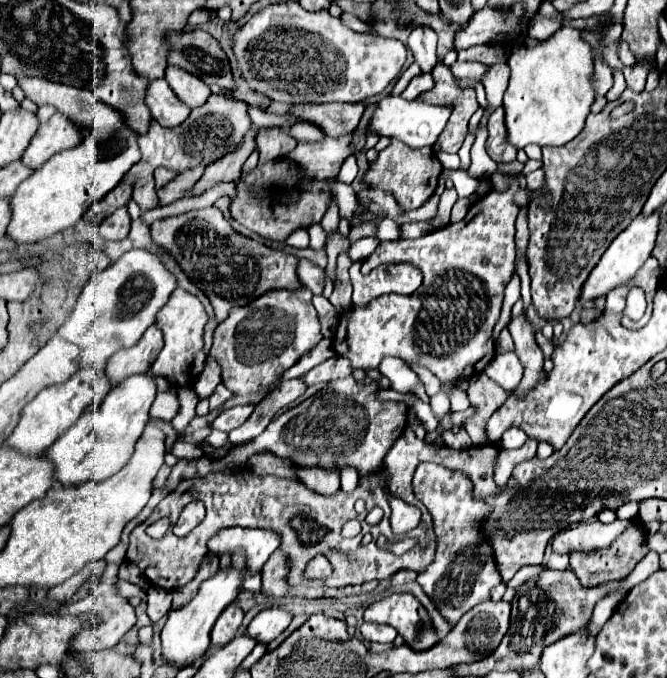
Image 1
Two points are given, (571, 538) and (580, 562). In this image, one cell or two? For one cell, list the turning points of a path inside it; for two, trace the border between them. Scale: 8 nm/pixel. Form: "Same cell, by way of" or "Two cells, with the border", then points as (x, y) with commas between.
Two cells, with the border (569, 555), (573, 552), (594, 552), (611, 547), (612, 543), (619, 539), (620, 535), (628, 527), (642, 523)

